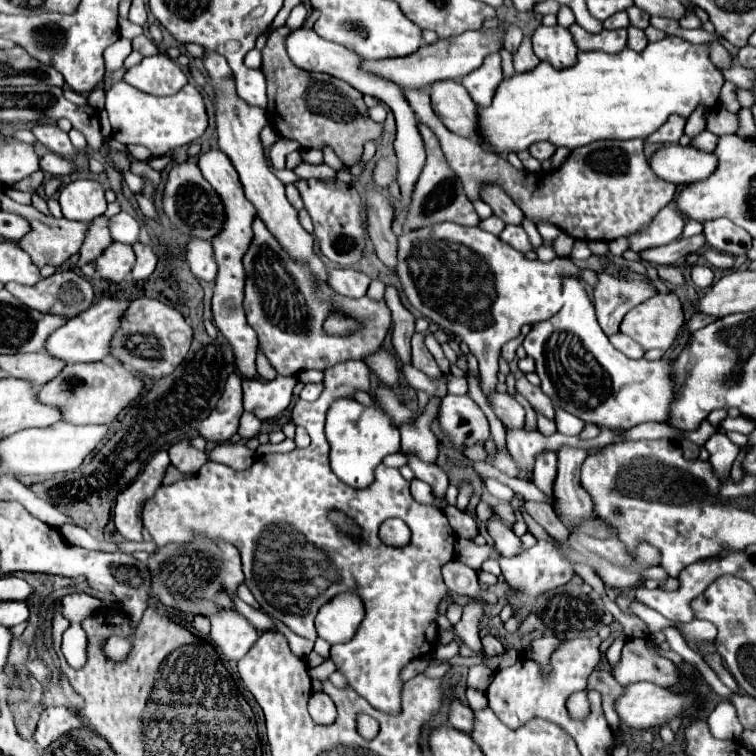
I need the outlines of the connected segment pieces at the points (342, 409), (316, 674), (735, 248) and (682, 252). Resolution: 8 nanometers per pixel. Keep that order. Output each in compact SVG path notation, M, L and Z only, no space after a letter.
M339 399L331 405L329 413L327 413L327 425L325 425L325 433L331 445L331 469L333 473L347 483L349 487L355 489L363 489L369 487L375 481L375 467L391 453L399 451L399 431L391 425L389 417L377 409L377 407L363 407L361 403L353 401L353 399Z
M325 661L323 665L319 665L319 667L315 667L315 669L309 669L309 675L311 675L311 679L325 681L325 679L329 679L329 675L331 675L333 671L337 671L335 663L333 663L333 661Z
M713 219L713 221L703 223L703 233L705 233L705 237L709 237L711 247L721 247L717 251L725 251L729 255L745 255L751 247L751 235L747 235L747 231L743 231L743 227L735 227L735 223L731 223L729 219Z
M701 233L701 235L693 235L689 239L677 239L663 247L651 247L647 251L641 251L639 257L645 261L653 261L655 265L673 265L681 257L697 253L705 245L707 245L707 239L703 239L703 233Z

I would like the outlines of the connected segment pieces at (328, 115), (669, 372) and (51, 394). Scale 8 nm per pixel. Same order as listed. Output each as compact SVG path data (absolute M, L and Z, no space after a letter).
M289 27L275 29L269 39L263 53L263 65L261 71L267 81L267 113L269 113L269 125L279 133L283 139L295 139L301 143L303 149L323 149L325 145L331 147L337 157L353 167L359 165L363 145L367 141L375 141L383 133L383 125L375 123L369 113L367 105L363 103L363 95L353 89L349 83L335 79L327 73L315 73L315 71L303 71L291 63L283 39L291 33Z
M565 277L563 279L563 297L565 303L559 313L555 313L551 319L535 323L529 331L529 335L523 341L523 349L529 357L535 359L537 375L541 379L541 389L551 397L555 405L569 411L571 415L577 415L583 421L597 423L607 429L615 427L635 427L645 421L657 421L665 423L669 419L669 407L675 399L675 369L671 359L659 359L659 361L647 361L647 359L629 359L621 351L617 351L607 335L601 331L597 319L595 319L595 307L585 291L585 283L577 277Z
M77 363L67 365L55 379L51 379L41 391L39 399L47 405L59 407L63 421L73 425L103 425L113 423L117 415L129 407L143 393L143 379L127 369L123 363Z

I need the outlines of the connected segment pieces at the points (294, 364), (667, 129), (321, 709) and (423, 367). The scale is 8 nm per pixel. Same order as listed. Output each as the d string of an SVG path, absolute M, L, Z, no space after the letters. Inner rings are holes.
M261 219L253 221L253 243L243 257L247 281L245 281L245 313L249 325L259 335L259 347L269 359L271 367L279 375L295 375L307 369L325 371L335 363L347 359L363 359L375 351L391 327L391 311L385 301L345 299L329 287L311 281L309 271L295 263L273 239ZM331 311L341 311L343 315L355 317L363 323L363 329L349 337L333 337L323 331L323 321Z
M671 117L659 131L655 131L647 141L655 143L655 145L665 145L665 143L677 143L679 137L683 135L683 127L685 127L685 119L681 117Z
M323 691L313 693L309 699L309 713L317 725L331 725L337 719L337 707Z
M415 333L411 337L411 365L415 369L427 373L429 377L439 377L441 375L435 359L433 359L433 355L427 351L427 347L423 343L423 333Z

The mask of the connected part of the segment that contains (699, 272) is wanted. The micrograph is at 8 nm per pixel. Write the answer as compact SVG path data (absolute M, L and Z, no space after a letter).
M694 265L691 270L691 278L697 287L708 288L714 281L714 272L708 266Z

